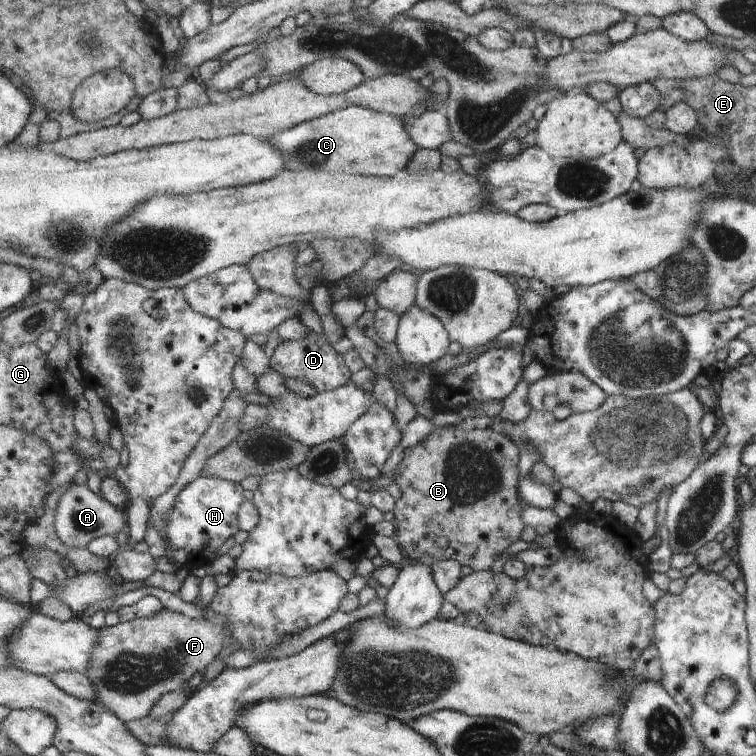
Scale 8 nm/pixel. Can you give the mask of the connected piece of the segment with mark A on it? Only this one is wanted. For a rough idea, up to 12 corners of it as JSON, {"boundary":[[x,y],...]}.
{"boundary":[[73,482],[54,528],[63,545],[85,549],[125,536],[125,510]]}

